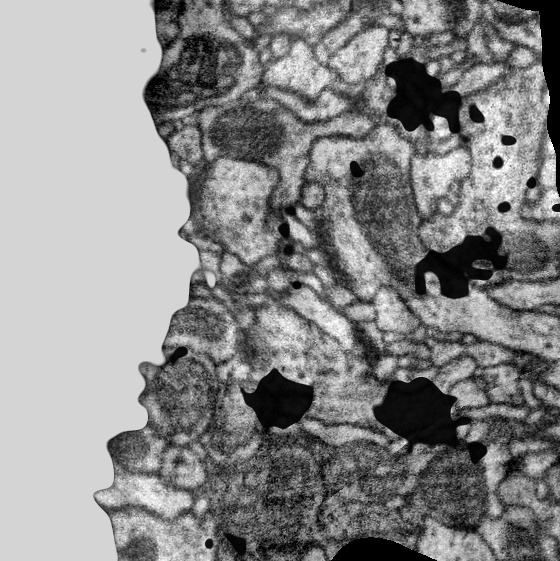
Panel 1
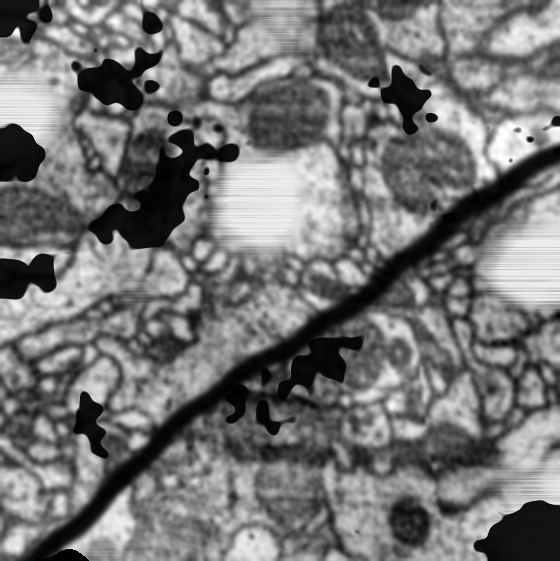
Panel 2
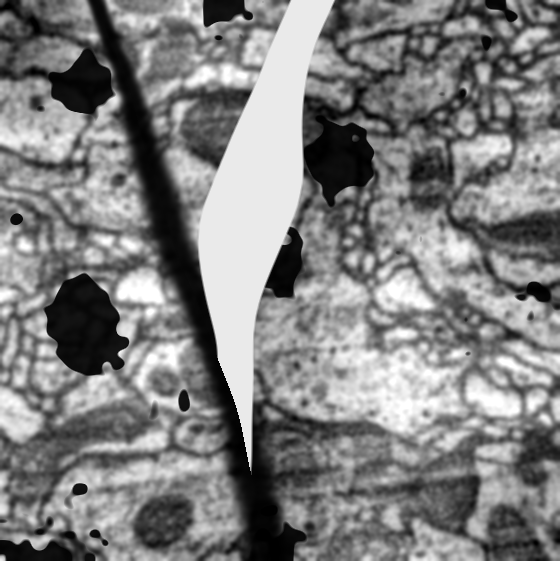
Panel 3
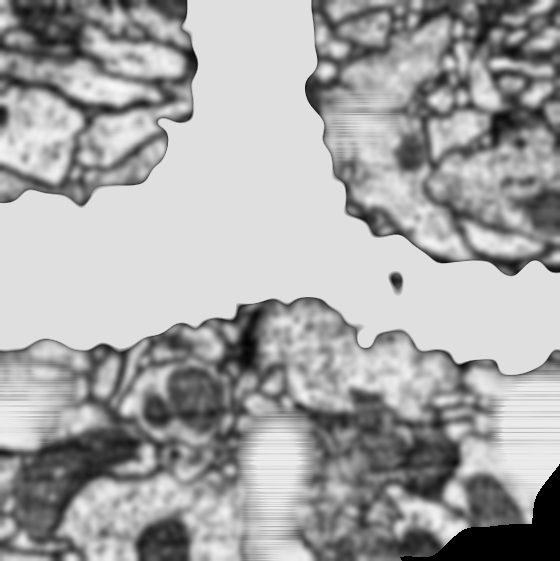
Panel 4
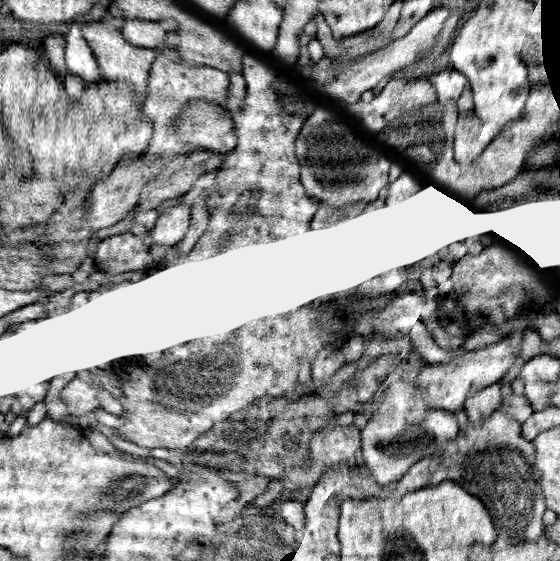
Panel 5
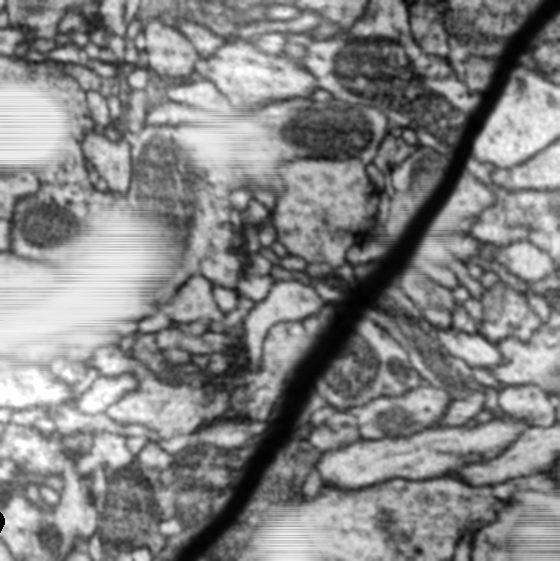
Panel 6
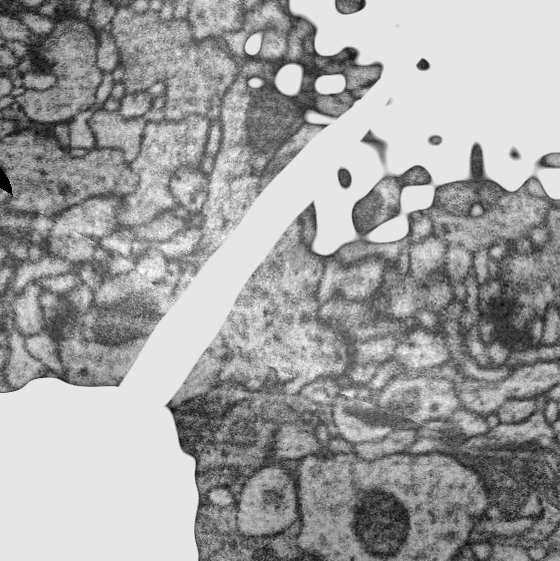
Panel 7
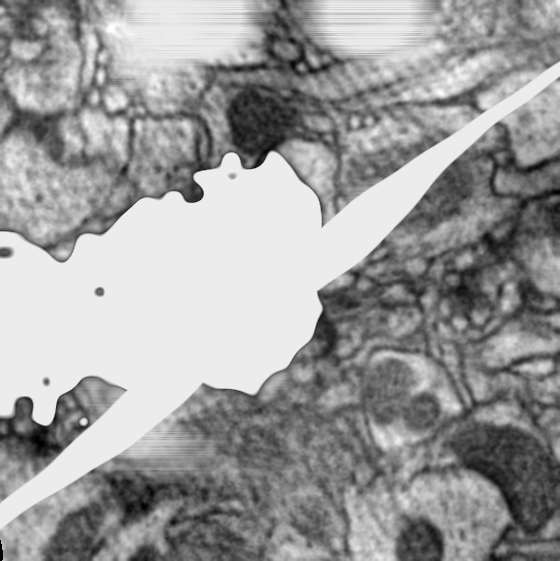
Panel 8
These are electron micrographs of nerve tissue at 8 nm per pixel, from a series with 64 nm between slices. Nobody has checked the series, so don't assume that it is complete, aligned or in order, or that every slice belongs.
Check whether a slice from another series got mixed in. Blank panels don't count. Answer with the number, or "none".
none

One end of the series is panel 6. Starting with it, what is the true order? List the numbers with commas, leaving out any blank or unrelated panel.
6, 1, 2, 3, 4, 8, 7, 5

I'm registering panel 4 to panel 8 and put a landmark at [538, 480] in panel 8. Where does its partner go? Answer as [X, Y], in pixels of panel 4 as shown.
[34, 490]

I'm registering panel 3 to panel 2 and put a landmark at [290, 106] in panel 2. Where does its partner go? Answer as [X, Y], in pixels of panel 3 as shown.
[215, 116]

